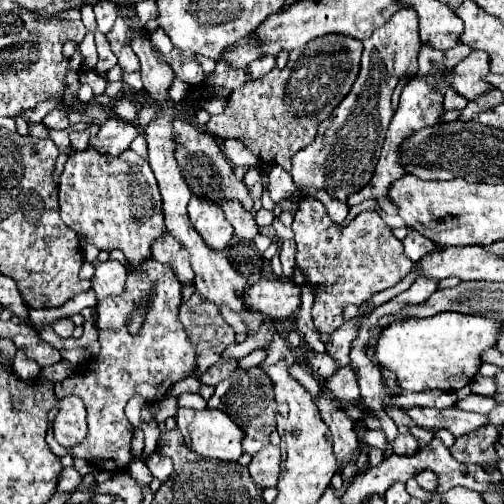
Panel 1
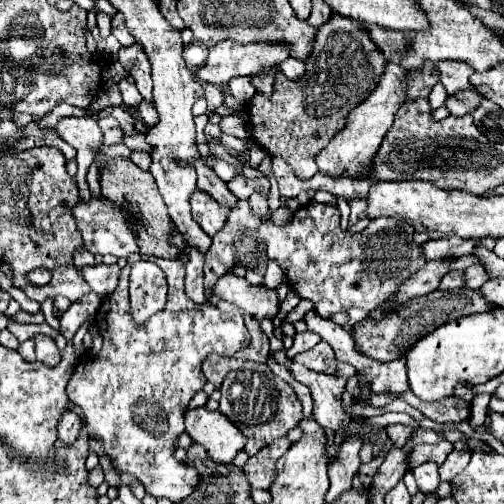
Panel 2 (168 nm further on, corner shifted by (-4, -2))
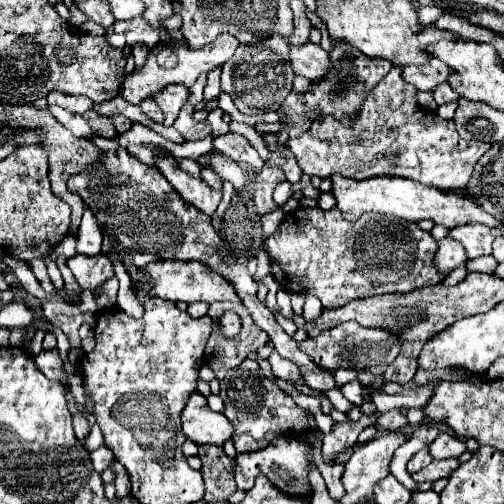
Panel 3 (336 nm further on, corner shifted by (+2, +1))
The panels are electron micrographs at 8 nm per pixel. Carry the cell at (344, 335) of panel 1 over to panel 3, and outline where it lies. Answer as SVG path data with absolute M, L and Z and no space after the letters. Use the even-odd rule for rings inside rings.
M446 237L444 240L440 240L440 246L438 246L432 262L440 274L448 274L454 268L462 266L464 260L466 260L464 248L460 248L460 244L456 244L456 240L448 240Z

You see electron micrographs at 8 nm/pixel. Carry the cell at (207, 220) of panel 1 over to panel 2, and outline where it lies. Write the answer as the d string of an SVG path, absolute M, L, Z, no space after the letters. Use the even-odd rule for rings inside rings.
M194 189L194 195L190 195L190 207L192 207L192 215L196 219L196 223L210 235L214 237L226 223L228 215L230 215L230 207L220 205L214 197L210 197L208 193Z

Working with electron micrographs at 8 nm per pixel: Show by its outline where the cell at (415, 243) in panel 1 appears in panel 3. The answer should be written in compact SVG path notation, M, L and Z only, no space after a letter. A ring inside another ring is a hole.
M466 224L464 228L454 228L448 232L448 238L460 242L468 258L488 256L492 252L492 240L500 234L498 228L488 228L484 224Z

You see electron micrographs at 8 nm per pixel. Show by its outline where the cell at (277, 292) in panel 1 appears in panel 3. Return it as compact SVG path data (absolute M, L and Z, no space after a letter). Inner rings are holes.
M158 260L152 262L148 266L142 268L146 278L152 278L154 288L150 290L152 296L164 298L164 300L184 300L184 302L196 302L196 300L204 300L208 304L216 301L241 301L236 294L232 284L218 274L216 270L212 270L210 266L202 264L202 262L184 262L184 260Z

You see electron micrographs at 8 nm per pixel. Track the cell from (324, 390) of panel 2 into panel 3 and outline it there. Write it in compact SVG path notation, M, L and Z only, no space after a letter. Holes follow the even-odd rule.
M272 352L272 356L268 358L270 366L272 366L272 372L278 376L278 378L284 378L284 380L290 380L290 382L304 382L304 376L300 374L298 366L286 358L282 358L278 352Z

